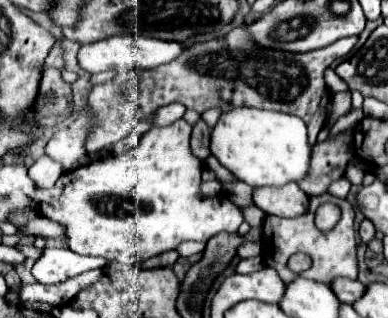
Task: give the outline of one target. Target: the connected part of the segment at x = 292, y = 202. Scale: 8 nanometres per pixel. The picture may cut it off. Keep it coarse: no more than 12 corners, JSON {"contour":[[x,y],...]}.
{"contour":[[296,183],[258,187],[252,201],[268,215],[298,217],[308,195]]}

